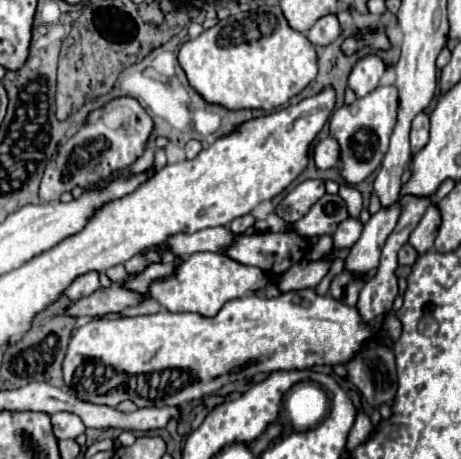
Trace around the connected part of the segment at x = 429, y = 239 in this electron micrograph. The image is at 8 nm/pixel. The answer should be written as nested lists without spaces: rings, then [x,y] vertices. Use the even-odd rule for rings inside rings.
[[[430,204],[426,208],[422,220],[414,228],[414,232],[410,234],[410,240],[408,240],[416,248],[418,254],[426,254],[434,246],[434,240],[436,240],[440,222],[442,222],[442,216],[440,216],[438,206],[436,204]]]

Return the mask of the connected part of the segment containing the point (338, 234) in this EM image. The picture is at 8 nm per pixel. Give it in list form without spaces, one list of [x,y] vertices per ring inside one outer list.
[[[346,218],[340,226],[338,226],[338,230],[334,232],[334,246],[336,248],[350,248],[350,246],[354,246],[354,242],[360,238],[360,234],[362,234],[362,224],[360,224],[360,220],[356,220],[356,218]]]

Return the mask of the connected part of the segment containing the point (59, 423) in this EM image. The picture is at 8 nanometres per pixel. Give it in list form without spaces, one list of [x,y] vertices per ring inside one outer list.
[[[56,412],[52,414],[52,426],[54,426],[54,436],[56,438],[76,438],[86,430],[82,420],[72,414],[72,412]]]

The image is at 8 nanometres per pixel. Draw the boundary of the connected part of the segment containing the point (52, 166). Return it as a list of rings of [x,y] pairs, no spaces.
[[[116,98],[106,108],[92,112],[88,122],[72,138],[68,138],[66,144],[58,146],[56,156],[50,158],[38,192],[40,200],[52,202],[58,200],[64,190],[72,190],[74,186],[90,188],[104,178],[124,172],[136,158],[142,156],[150,132],[152,120],[134,98]]]

